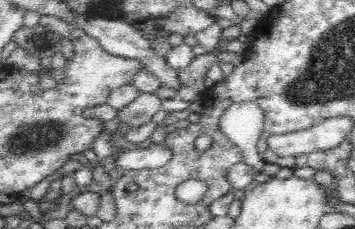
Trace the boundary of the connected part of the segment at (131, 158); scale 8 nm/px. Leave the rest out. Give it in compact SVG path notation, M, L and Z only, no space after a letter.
M149 144L145 148L124 150L115 162L119 170L154 170L172 160L172 149L166 144Z

